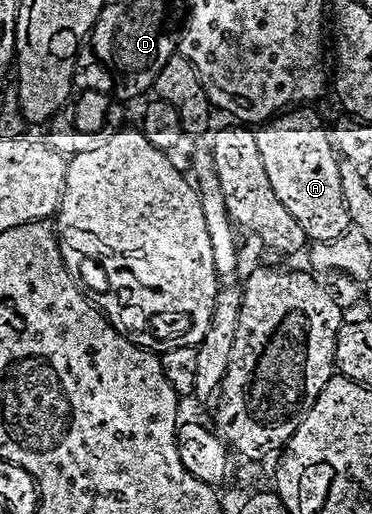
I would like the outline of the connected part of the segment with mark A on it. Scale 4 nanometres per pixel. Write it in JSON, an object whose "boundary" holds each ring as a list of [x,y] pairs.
{"boundary":[[[291,107],[286,111],[262,122],[254,130],[257,141],[258,154],[261,155],[262,166],[269,175],[270,186],[273,187],[277,199],[297,222],[305,235],[312,242],[337,239],[351,225],[351,219],[346,211],[345,198],[341,191],[341,180],[338,171],[340,158],[335,148],[329,143],[327,129],[319,122],[319,117],[311,107]]]}

